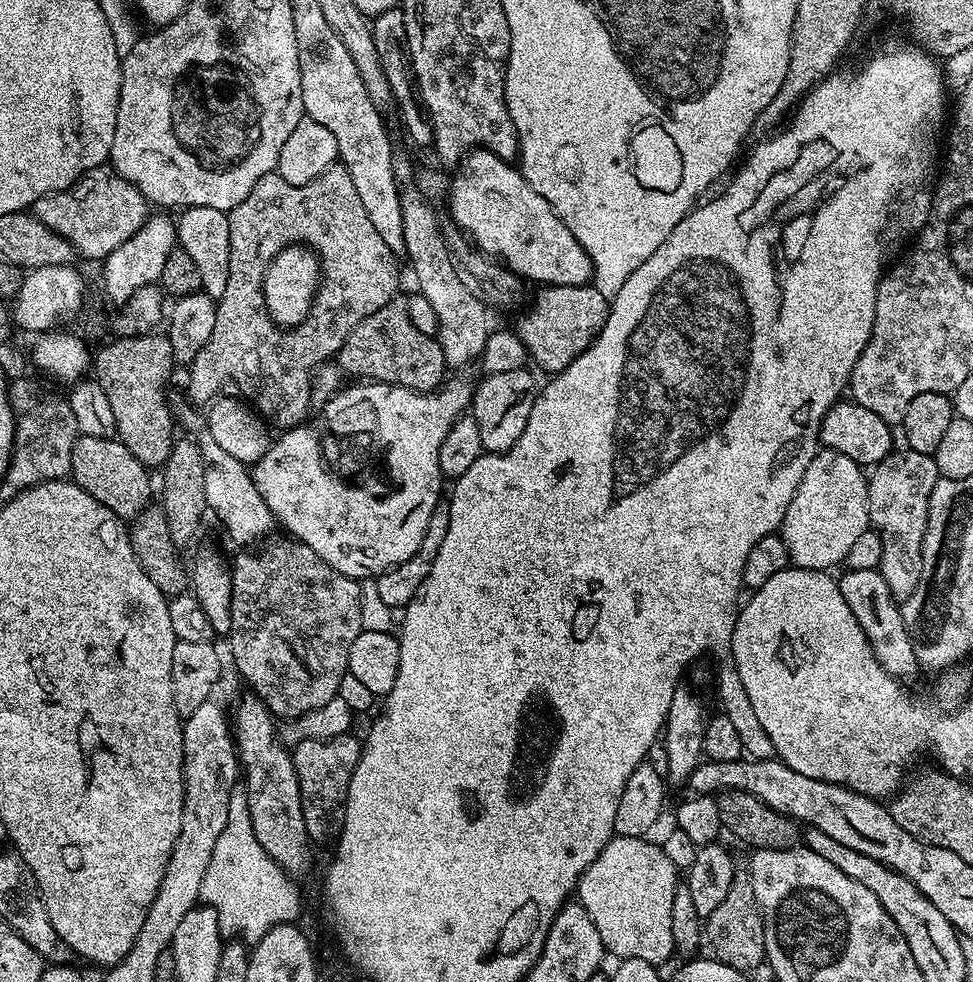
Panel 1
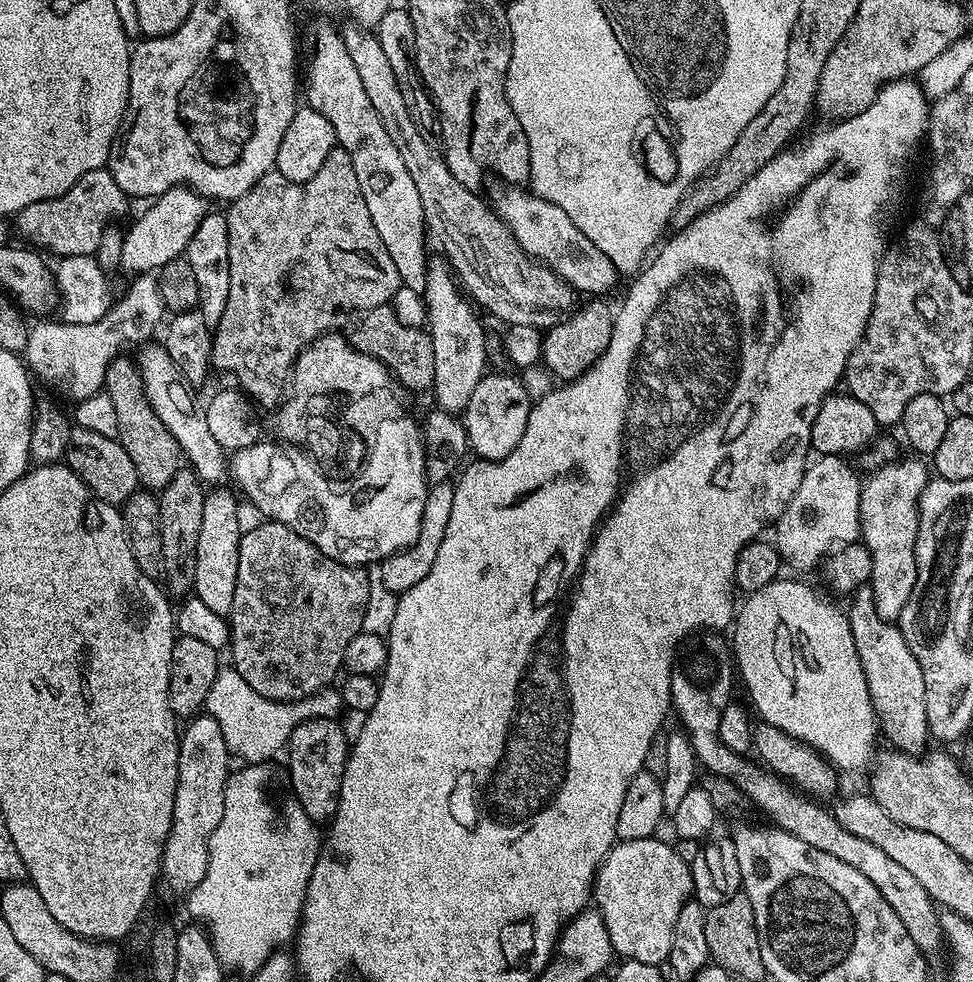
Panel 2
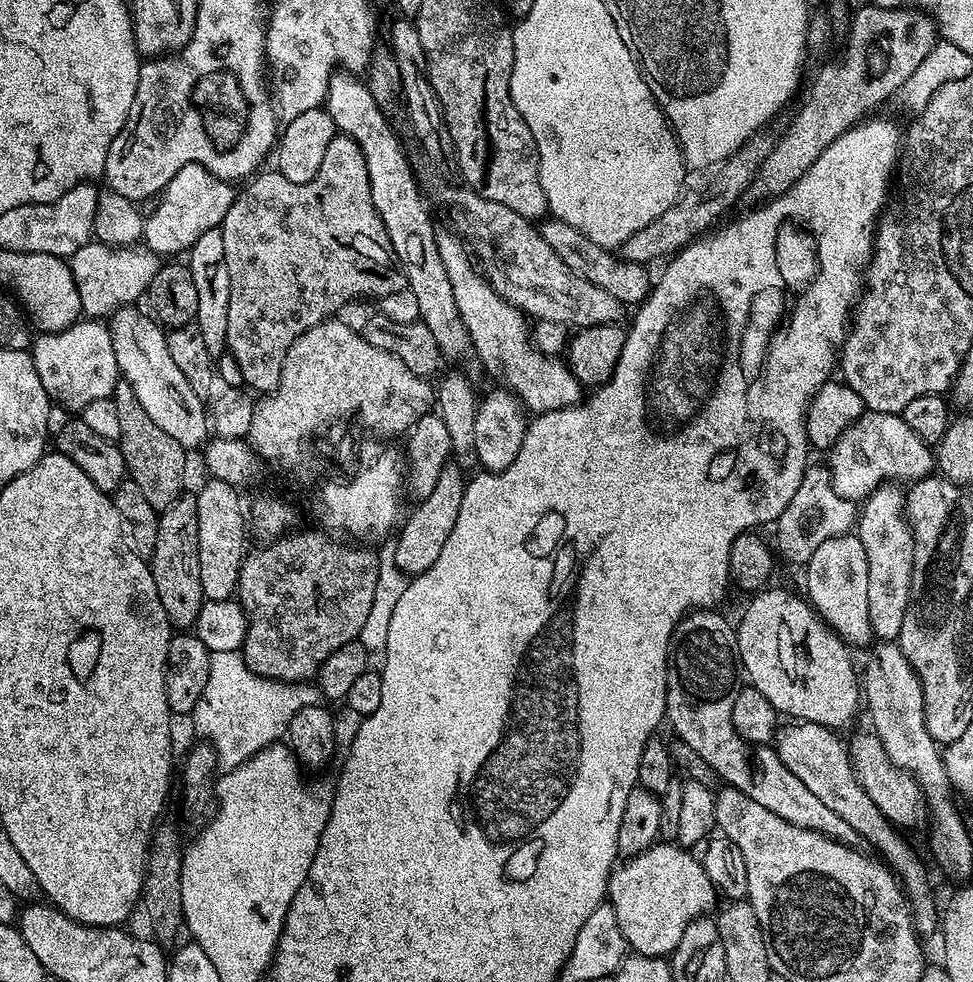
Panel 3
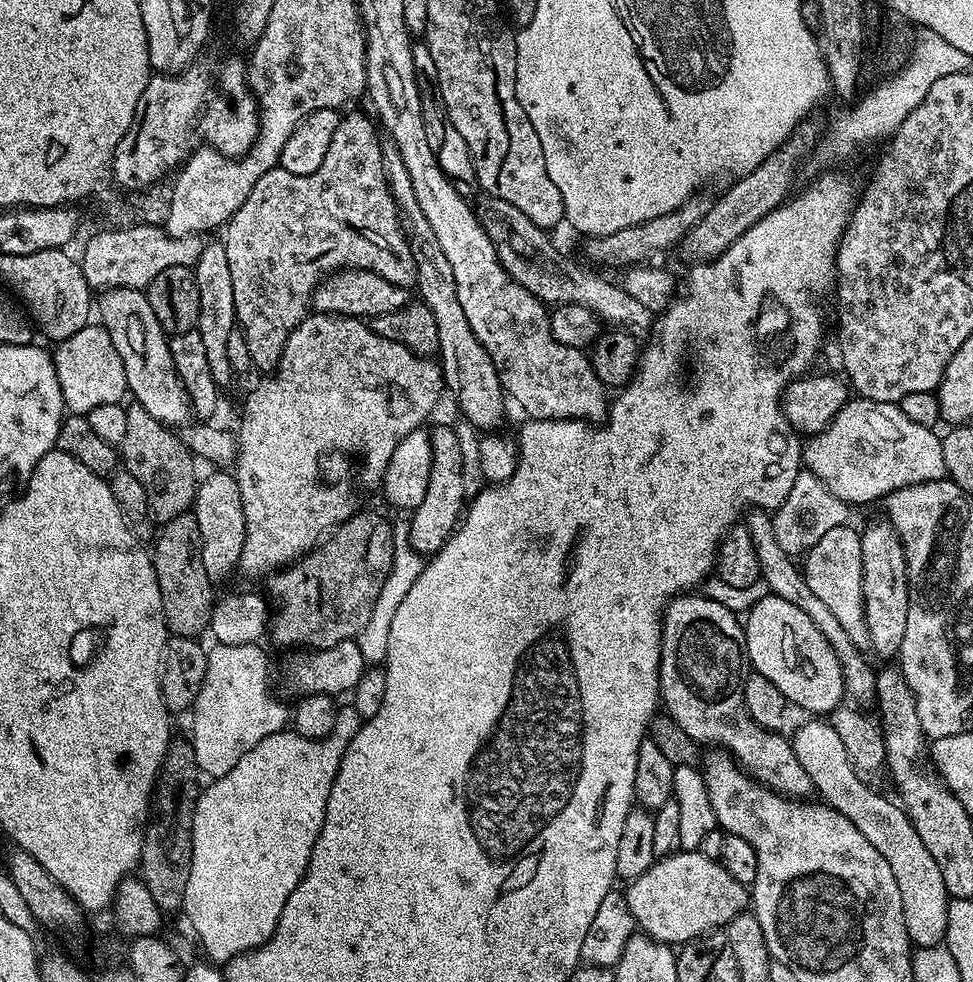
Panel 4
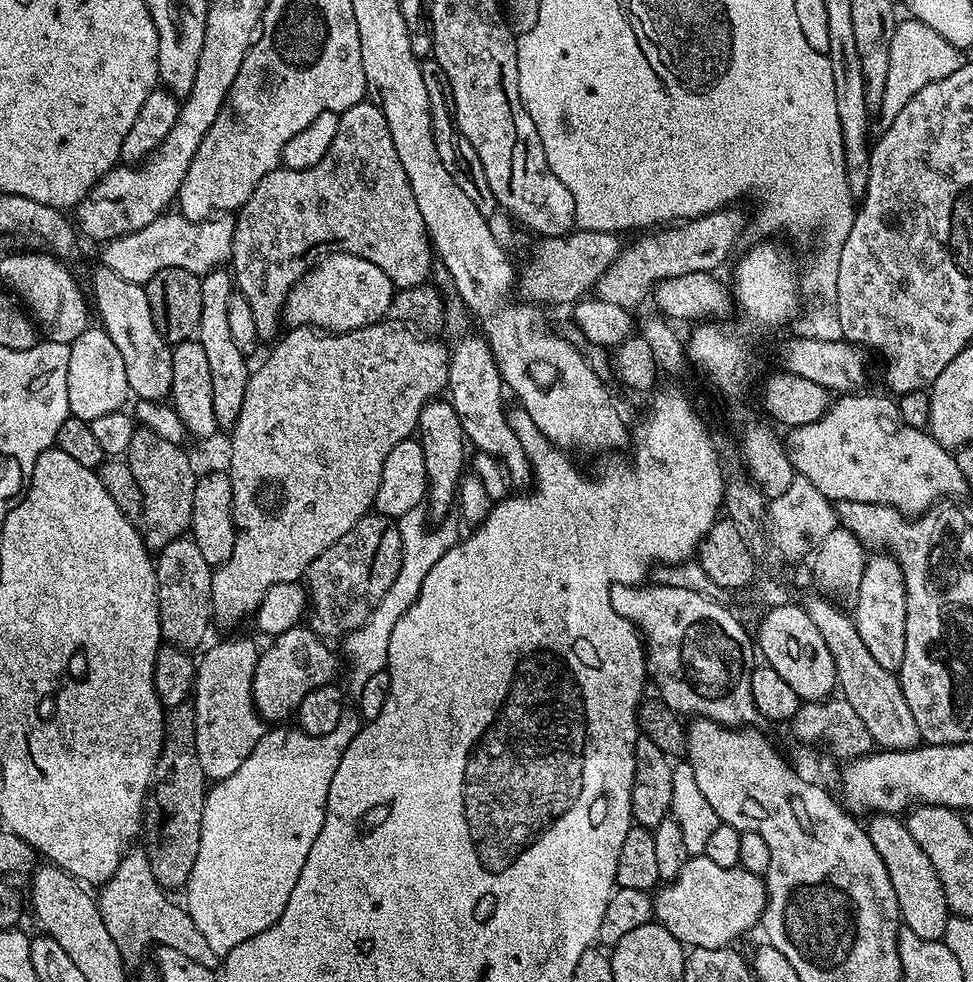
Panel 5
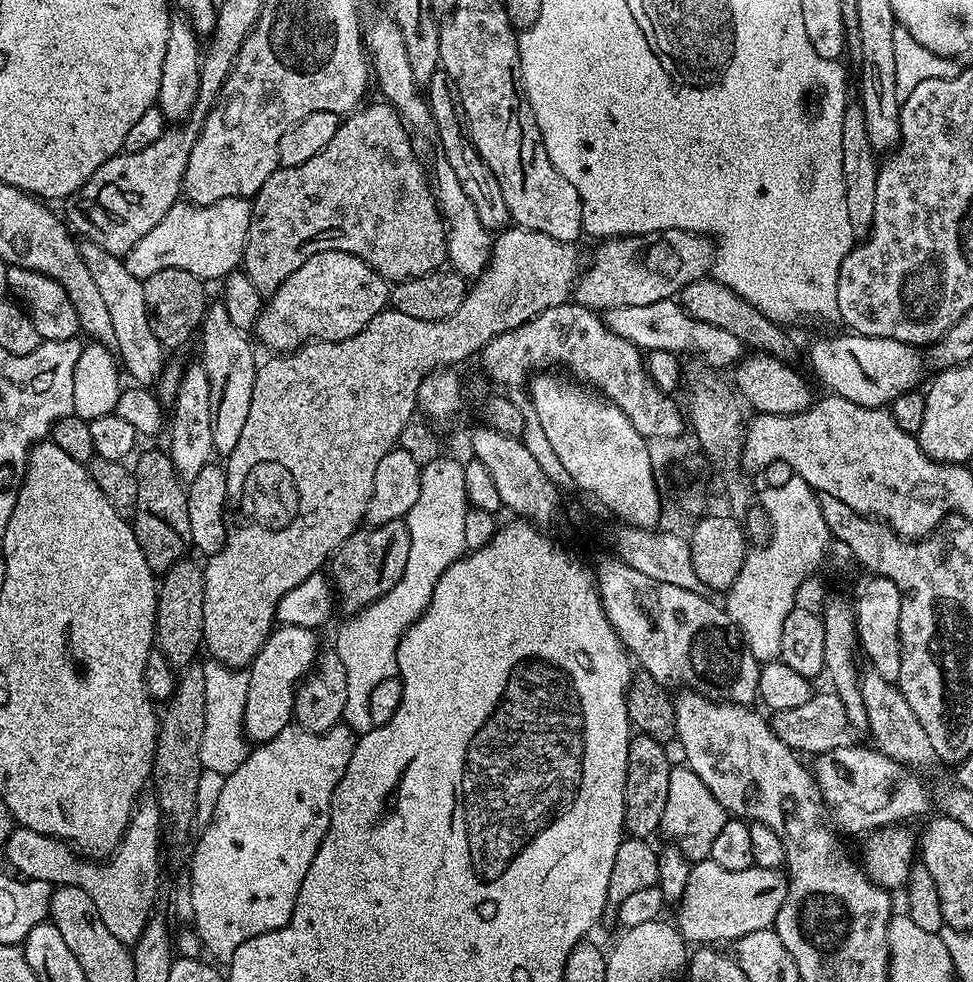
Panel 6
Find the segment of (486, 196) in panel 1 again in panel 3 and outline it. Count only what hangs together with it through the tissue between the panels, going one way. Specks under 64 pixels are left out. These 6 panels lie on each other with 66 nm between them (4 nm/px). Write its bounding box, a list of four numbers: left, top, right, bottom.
[538,219,650,306]

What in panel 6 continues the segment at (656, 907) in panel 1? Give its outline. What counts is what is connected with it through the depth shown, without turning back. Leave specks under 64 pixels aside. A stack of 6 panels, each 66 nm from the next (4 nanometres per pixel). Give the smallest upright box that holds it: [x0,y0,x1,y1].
[678,859,788,946]

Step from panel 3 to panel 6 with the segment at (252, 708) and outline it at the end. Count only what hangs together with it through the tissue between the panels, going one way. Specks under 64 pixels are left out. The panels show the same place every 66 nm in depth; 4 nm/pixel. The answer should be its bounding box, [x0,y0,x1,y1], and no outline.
[200,659,250,776]

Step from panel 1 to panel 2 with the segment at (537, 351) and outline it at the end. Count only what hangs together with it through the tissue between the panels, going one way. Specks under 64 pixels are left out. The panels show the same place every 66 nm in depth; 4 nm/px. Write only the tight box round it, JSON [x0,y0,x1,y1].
[542,298,614,382]

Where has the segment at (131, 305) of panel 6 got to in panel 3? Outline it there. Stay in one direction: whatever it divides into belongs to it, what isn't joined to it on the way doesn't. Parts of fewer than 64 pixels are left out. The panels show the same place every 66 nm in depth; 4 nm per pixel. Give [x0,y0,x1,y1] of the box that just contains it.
[110,306,210,450]

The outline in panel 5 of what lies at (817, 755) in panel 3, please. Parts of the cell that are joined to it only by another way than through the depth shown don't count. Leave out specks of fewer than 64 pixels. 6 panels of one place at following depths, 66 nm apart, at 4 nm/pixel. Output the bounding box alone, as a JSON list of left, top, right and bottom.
[866,814,950,940]

